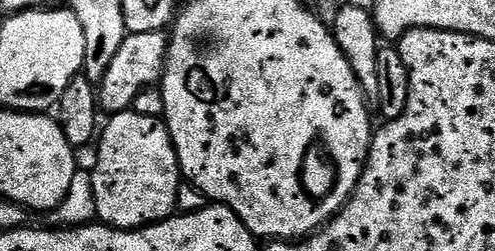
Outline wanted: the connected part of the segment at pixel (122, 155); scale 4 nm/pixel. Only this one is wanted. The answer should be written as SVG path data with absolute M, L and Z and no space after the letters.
M126 111L124 113L115 113L108 118L109 122L104 122L103 128L99 133L99 140L96 142L97 162L91 166L93 174L93 190L95 191L95 207L97 208L96 220L103 225L110 225L112 229L144 229L147 225L156 225L159 221L165 221L168 217L174 216L178 212L177 209L177 192L183 186L183 178L181 176L181 168L177 162L177 152L173 146L173 140L169 134L169 128L165 125L164 120L148 117L145 113L137 113L138 111Z

